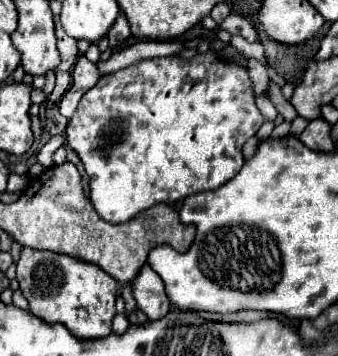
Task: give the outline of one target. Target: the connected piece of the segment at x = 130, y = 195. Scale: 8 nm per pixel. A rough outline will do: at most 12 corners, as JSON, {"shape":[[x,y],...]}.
{"shape":[[203,53],[103,75],[67,145],[109,223],[213,191],[263,125]]}

